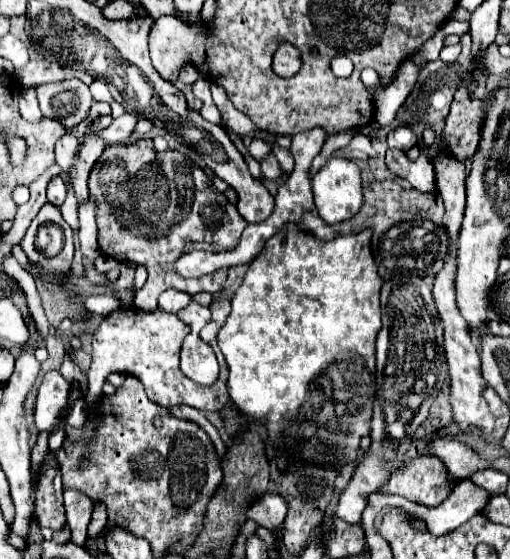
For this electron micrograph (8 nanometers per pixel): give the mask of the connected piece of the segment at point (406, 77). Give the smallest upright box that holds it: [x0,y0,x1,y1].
[361,61,421,127]

